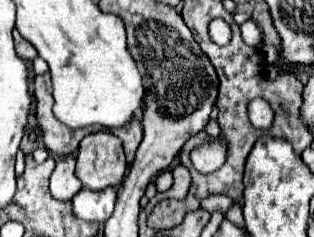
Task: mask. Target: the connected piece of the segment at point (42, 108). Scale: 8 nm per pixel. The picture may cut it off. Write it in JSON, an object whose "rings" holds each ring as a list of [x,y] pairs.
{"rings":[[[49,73],[35,77],[35,101],[37,101],[37,129],[41,135],[41,141],[45,149],[51,155],[73,155],[79,147],[79,141],[89,133],[89,129],[69,129],[63,123],[59,123],[53,113],[53,97],[51,97],[51,79]]]}

